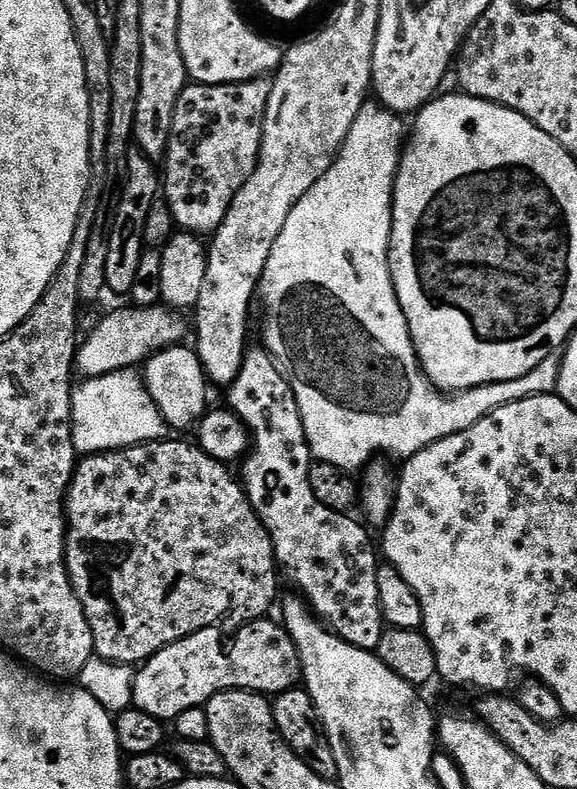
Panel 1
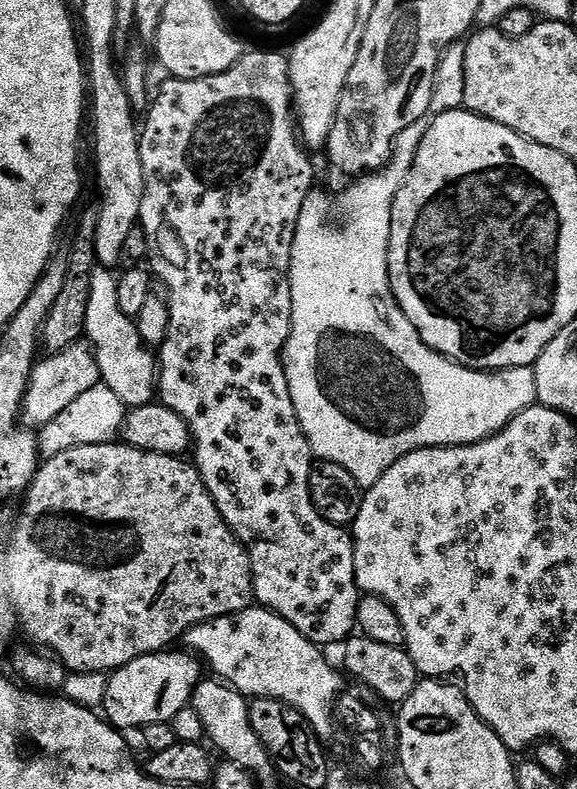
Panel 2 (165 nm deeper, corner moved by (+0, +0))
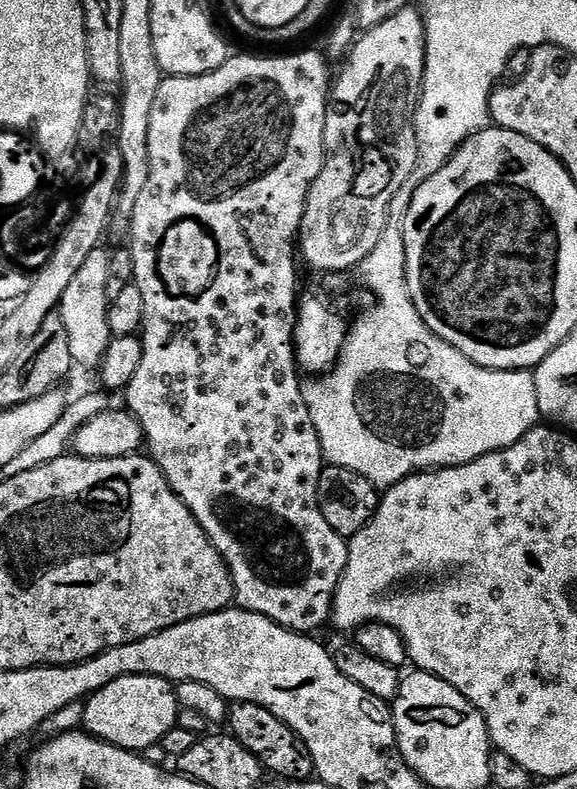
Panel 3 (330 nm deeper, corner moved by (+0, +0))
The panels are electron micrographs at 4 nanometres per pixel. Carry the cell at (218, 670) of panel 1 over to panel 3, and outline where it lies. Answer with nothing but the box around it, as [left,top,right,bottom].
[83,676,181,753]

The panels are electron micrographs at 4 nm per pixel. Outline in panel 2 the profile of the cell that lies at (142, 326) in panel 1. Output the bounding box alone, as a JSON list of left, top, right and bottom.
[22,343,101,426]

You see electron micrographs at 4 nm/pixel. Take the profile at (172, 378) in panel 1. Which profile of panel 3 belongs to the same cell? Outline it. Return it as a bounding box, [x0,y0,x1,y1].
[58,246,114,369]

